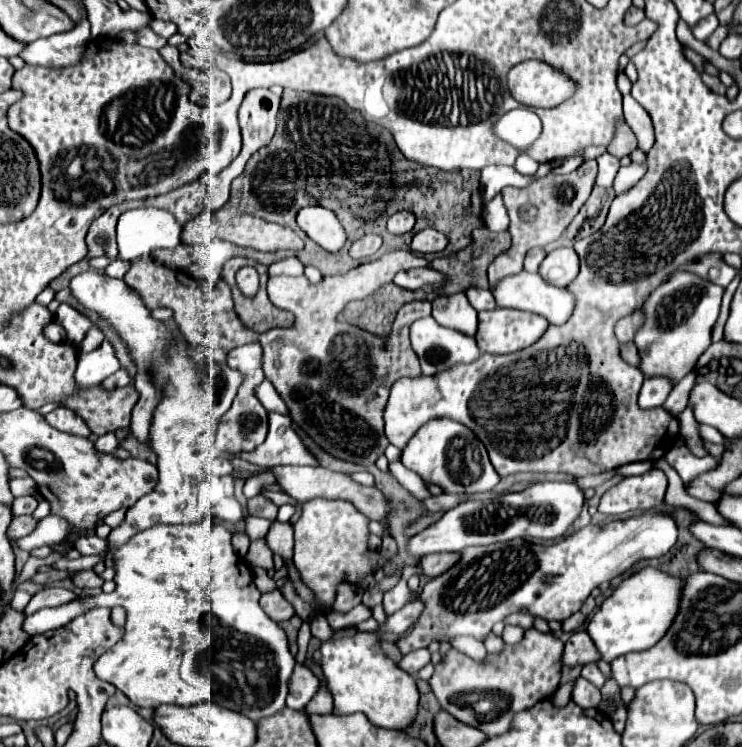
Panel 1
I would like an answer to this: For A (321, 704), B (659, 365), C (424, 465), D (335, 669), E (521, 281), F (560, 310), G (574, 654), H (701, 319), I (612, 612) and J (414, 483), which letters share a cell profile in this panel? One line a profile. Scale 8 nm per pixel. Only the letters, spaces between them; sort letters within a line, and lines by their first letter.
A
B H
C
D
E F
G
I
J

